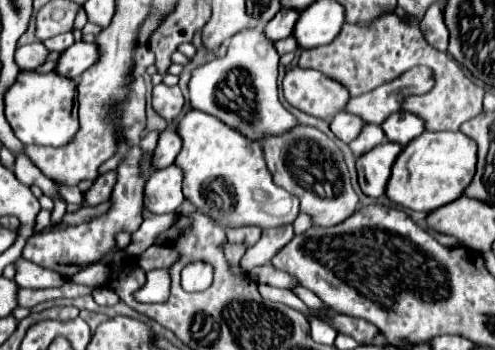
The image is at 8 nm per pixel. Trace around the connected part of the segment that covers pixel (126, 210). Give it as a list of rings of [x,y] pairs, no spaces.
[[[133,147],[127,153],[125,163],[117,167],[117,183],[111,193],[111,207],[107,213],[85,221],[75,227],[63,227],[63,229],[53,229],[47,233],[31,235],[23,247],[23,259],[37,263],[45,269],[51,269],[59,273],[65,281],[69,281],[75,271],[83,271],[95,263],[99,263],[115,245],[115,235],[125,231],[125,233],[135,233],[143,221],[141,211],[143,211],[143,177],[139,173],[139,161],[141,161],[141,149]]]

